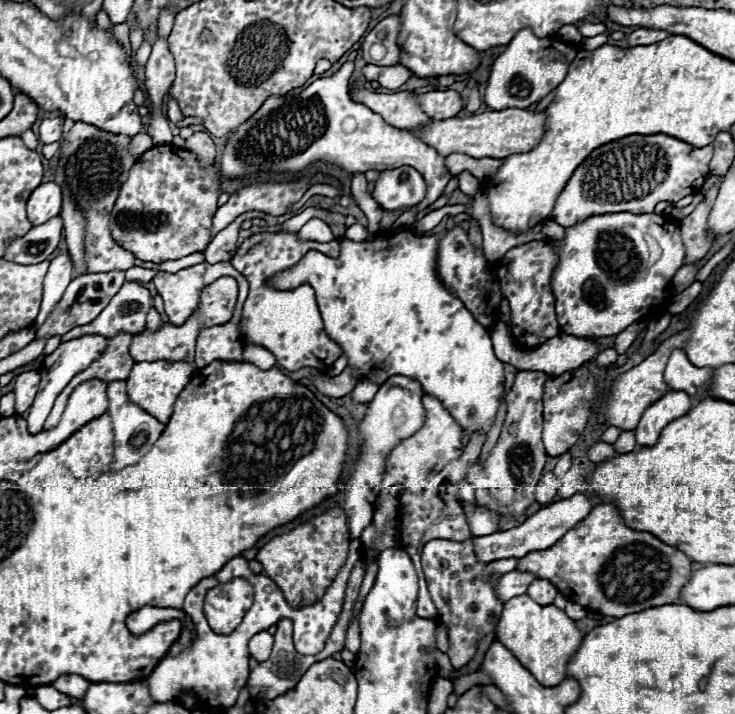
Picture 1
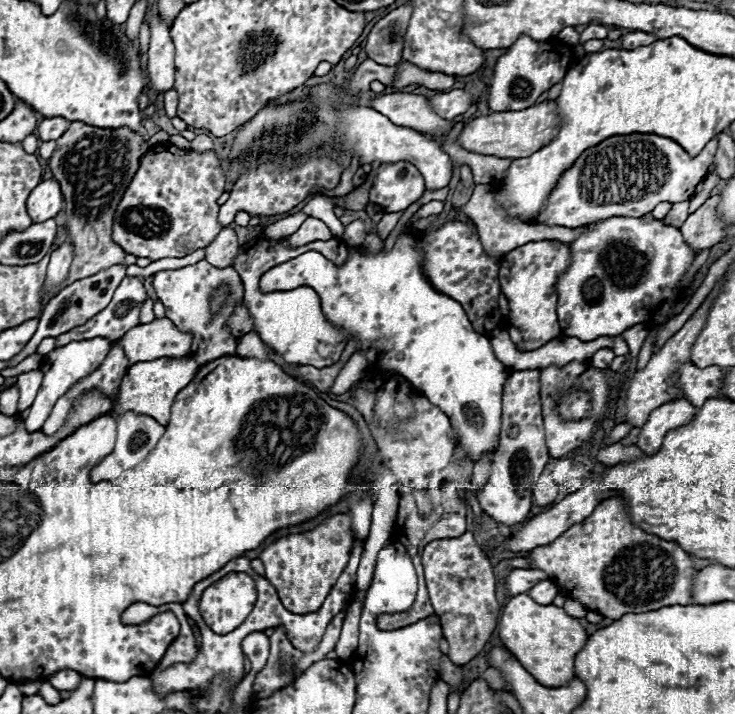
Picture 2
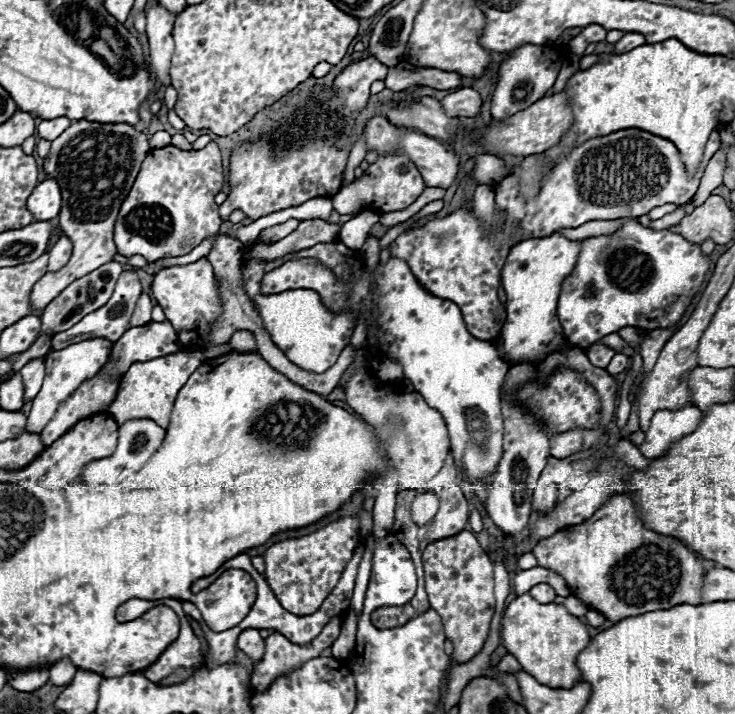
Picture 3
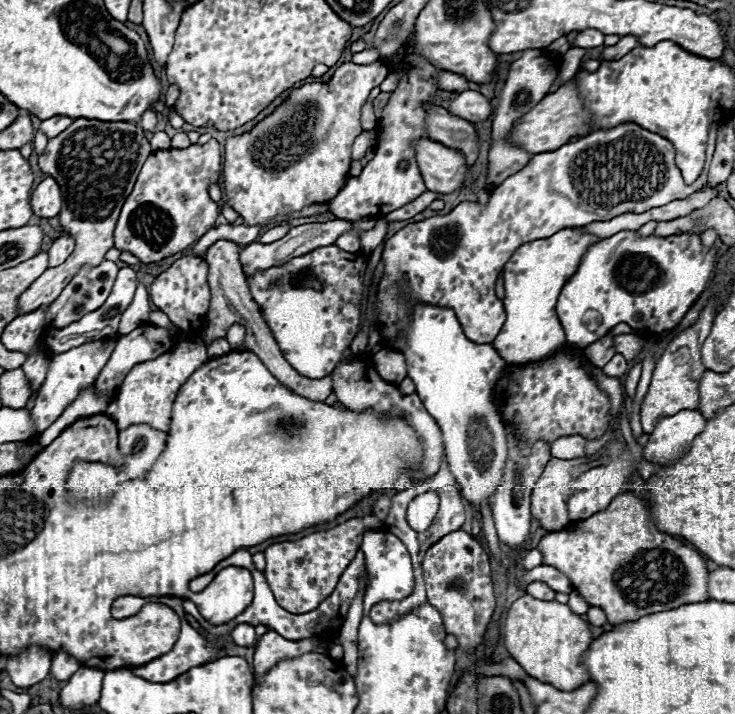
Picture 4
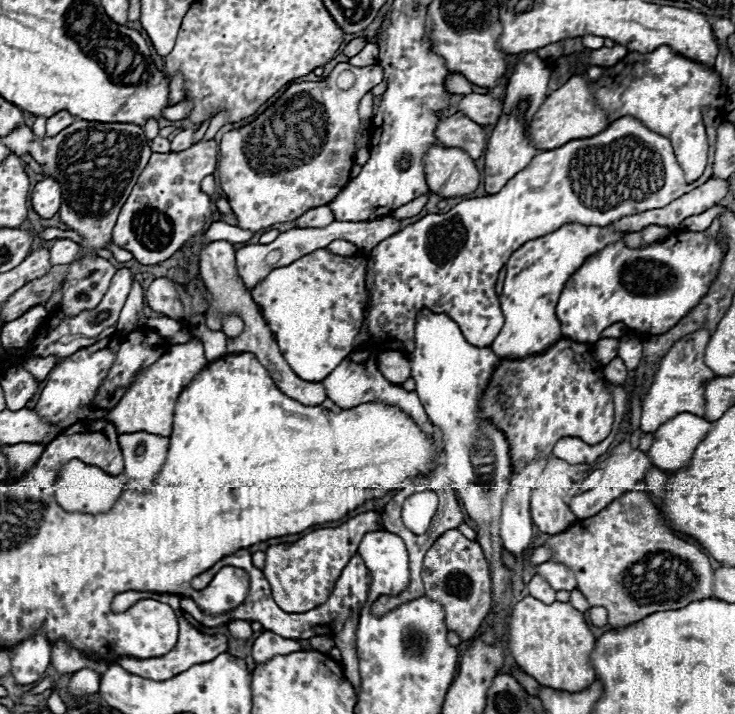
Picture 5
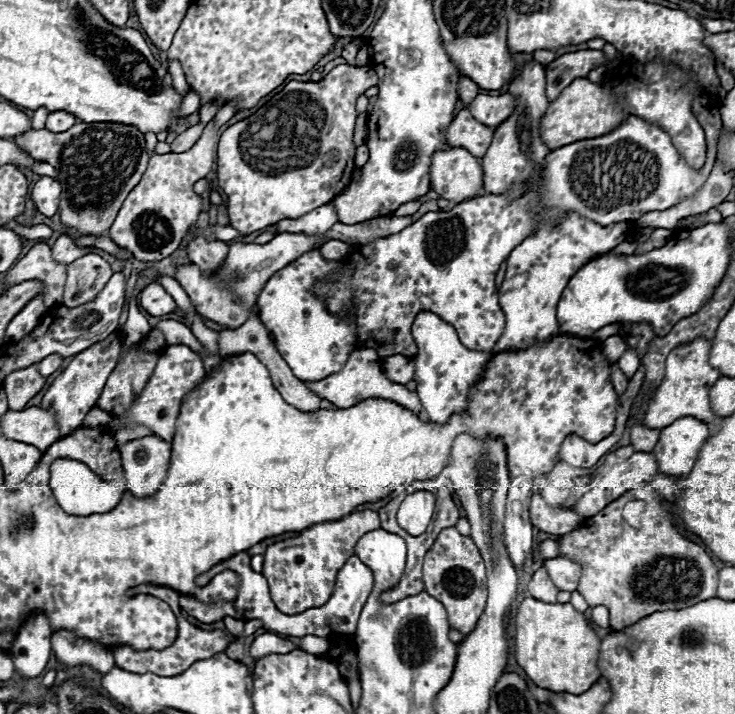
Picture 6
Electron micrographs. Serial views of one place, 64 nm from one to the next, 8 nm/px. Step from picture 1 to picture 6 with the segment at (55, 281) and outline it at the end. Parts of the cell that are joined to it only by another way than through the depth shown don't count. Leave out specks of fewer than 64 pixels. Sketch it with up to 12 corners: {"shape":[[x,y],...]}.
{"shape":[[60,234],[52,256],[70,264],[88,252],[74,244],[72,234]]}

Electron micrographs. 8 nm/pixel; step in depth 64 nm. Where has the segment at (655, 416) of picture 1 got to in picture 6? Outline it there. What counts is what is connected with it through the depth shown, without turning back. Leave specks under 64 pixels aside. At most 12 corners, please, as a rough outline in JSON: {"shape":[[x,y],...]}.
{"shape":[[678,418],[654,446],[660,474],[694,468],[710,426]]}

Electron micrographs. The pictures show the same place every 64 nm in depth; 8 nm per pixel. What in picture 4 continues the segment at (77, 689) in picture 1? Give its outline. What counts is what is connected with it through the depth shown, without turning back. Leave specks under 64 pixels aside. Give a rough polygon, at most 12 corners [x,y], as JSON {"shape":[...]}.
{"shape":[[60,650],[52,656],[50,672],[68,680],[82,664]]}

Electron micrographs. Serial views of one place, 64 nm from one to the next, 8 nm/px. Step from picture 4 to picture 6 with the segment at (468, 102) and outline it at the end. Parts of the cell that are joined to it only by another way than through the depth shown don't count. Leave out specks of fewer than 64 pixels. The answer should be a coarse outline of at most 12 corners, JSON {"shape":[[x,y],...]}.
{"shape":[[480,94],[470,106],[476,120],[500,126],[516,108],[512,94]]}

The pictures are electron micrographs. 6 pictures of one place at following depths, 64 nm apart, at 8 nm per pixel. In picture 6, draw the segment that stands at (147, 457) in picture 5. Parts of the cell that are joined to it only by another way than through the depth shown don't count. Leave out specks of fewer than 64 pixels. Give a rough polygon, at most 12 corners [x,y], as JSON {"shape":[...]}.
{"shape":[[146,436],[119,449],[126,484],[148,498],[164,484],[172,446]]}

